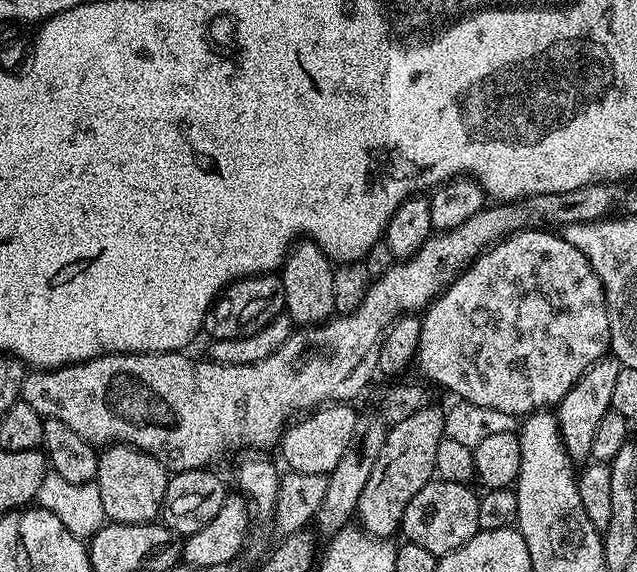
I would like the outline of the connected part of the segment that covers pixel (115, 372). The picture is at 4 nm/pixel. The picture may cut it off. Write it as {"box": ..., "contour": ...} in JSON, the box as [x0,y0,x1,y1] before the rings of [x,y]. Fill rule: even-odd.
{"box":[20,183,619,472],"contour":[[[612,183],[608,184],[592,184],[591,186],[583,186],[574,192],[565,192],[561,196],[527,196],[524,200],[516,202],[497,202],[492,206],[486,207],[480,212],[471,214],[471,218],[467,218],[467,222],[463,222],[463,226],[455,226],[446,232],[434,231],[427,242],[423,242],[423,246],[419,246],[419,250],[415,250],[415,254],[406,260],[394,262],[390,268],[381,276],[376,277],[370,283],[367,294],[363,298],[363,302],[359,302],[359,308],[353,313],[345,315],[334,315],[332,318],[325,321],[324,324],[315,324],[312,326],[301,326],[294,330],[290,337],[283,342],[281,348],[275,350],[267,358],[262,361],[251,362],[249,365],[225,365],[214,363],[209,358],[203,360],[192,360],[191,357],[185,356],[184,351],[179,352],[118,352],[116,354],[102,354],[96,356],[93,360],[84,360],[81,364],[68,364],[62,368],[47,368],[44,370],[33,370],[28,373],[21,387],[20,399],[27,402],[27,406],[31,406],[35,410],[35,414],[47,420],[58,420],[64,422],[66,426],[71,426],[71,430],[75,430],[75,434],[79,434],[79,438],[83,438],[87,443],[94,446],[112,446],[115,444],[124,444],[139,449],[140,452],[146,452],[148,456],[153,456],[159,463],[165,465],[166,469],[173,472],[186,472],[192,468],[204,468],[212,465],[212,460],[217,460],[220,456],[225,456],[228,452],[233,452],[236,448],[249,448],[245,450],[265,450],[261,448],[269,448],[280,441],[281,436],[285,433],[287,425],[294,418],[300,417],[302,414],[308,414],[322,406],[328,406],[334,402],[353,402],[353,399],[372,382],[373,376],[378,375],[377,363],[379,362],[379,346],[383,342],[386,332],[400,316],[406,314],[417,314],[429,307],[433,303],[436,296],[440,296],[448,284],[460,274],[463,269],[468,268],[481,253],[486,252],[488,248],[493,247],[498,240],[503,240],[507,236],[514,236],[517,232],[527,232],[530,230],[540,229],[542,226],[553,226],[549,224],[564,225],[569,221],[585,222],[590,219],[589,204],[593,204],[592,215],[597,218],[605,218],[610,215],[609,212],[613,208],[613,203],[618,203],[619,192],[617,192]]]}

